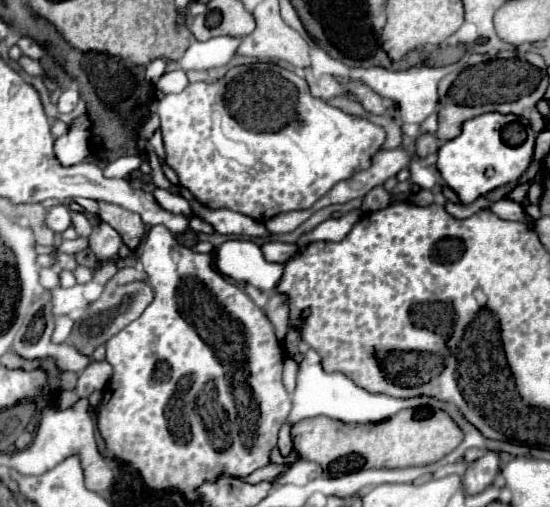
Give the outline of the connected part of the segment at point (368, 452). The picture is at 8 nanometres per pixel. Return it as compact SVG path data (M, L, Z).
M401 410L399 414L375 424L345 424L331 418L305 418L291 426L295 452L303 460L319 464L329 476L341 476L363 468L413 468L427 466L443 456L463 440L461 428L443 410L419 416L417 410Z

